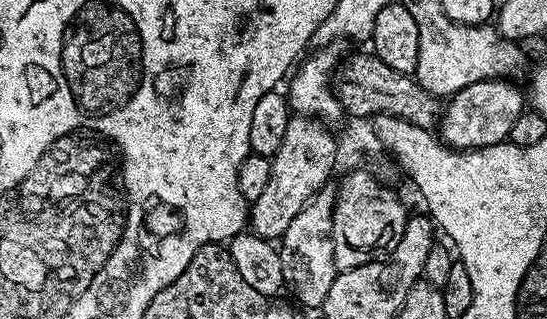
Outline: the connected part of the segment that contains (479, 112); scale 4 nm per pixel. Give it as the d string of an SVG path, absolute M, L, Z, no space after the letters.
M485 79L449 96L436 128L442 142L456 151L473 151L475 147L491 147L507 142L516 117L520 117L524 110L523 92L521 95L510 83L513 82L506 79Z

